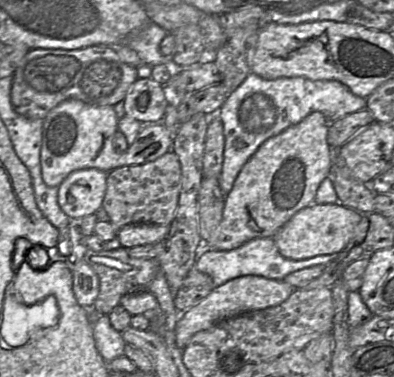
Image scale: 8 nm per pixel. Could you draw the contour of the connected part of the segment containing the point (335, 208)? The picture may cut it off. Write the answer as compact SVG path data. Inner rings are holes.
M312 203L296 212L273 236L280 254L288 259L301 260L319 255L342 252L354 237L362 214L340 203Z

